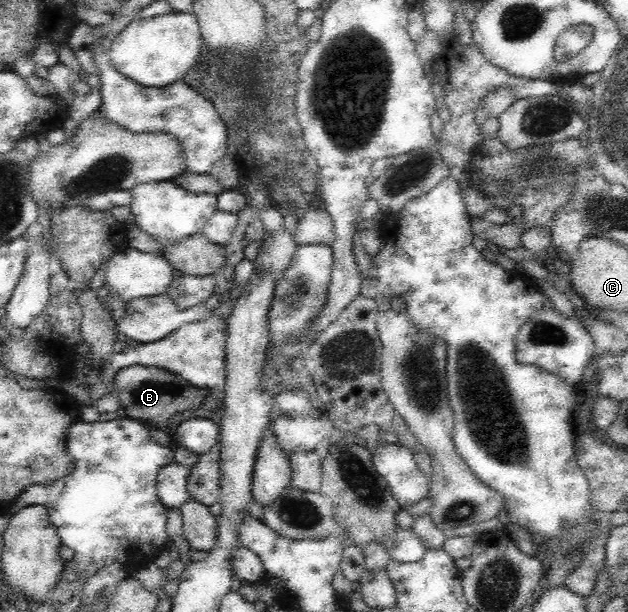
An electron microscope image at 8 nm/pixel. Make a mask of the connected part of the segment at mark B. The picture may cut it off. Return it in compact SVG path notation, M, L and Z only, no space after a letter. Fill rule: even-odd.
M133 365L122 368L115 374L118 400L121 401L125 414L135 420L147 420L148 424L170 424L175 414L194 411L205 404L205 399L212 393L212 389L199 389L183 380L181 375L161 368Z

